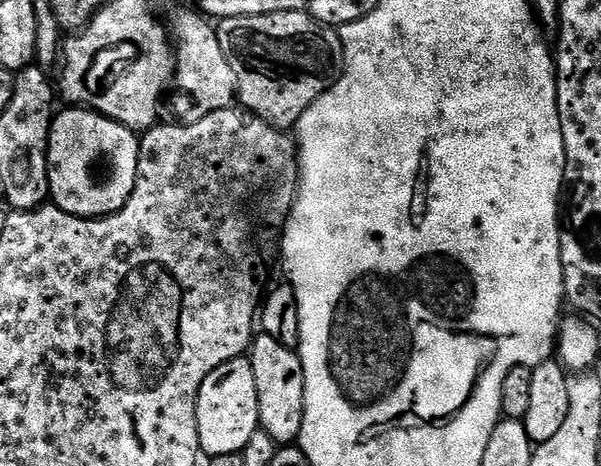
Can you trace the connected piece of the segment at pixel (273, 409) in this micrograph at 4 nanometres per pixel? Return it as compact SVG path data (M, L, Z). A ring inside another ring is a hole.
M260 334L252 341L250 359L254 366L254 387L258 390L258 414L262 431L270 434L277 446L295 445L300 439L306 398L306 378L299 351Z

